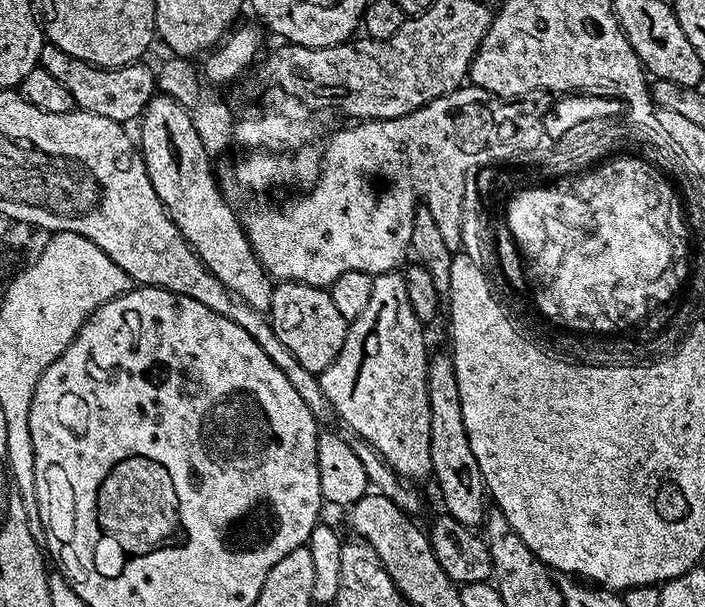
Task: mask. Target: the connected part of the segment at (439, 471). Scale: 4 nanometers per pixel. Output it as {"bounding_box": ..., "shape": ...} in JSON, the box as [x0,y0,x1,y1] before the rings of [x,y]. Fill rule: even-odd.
{"bounding_box":[428,351,488,529],"shape":[[[433,351],[428,357],[428,397],[432,407],[430,426],[430,458],[432,476],[444,499],[443,511],[470,529],[483,525],[488,510],[487,489],[484,487],[478,458],[470,450],[468,435],[462,422],[462,406],[458,394],[458,378],[451,351]]]}

